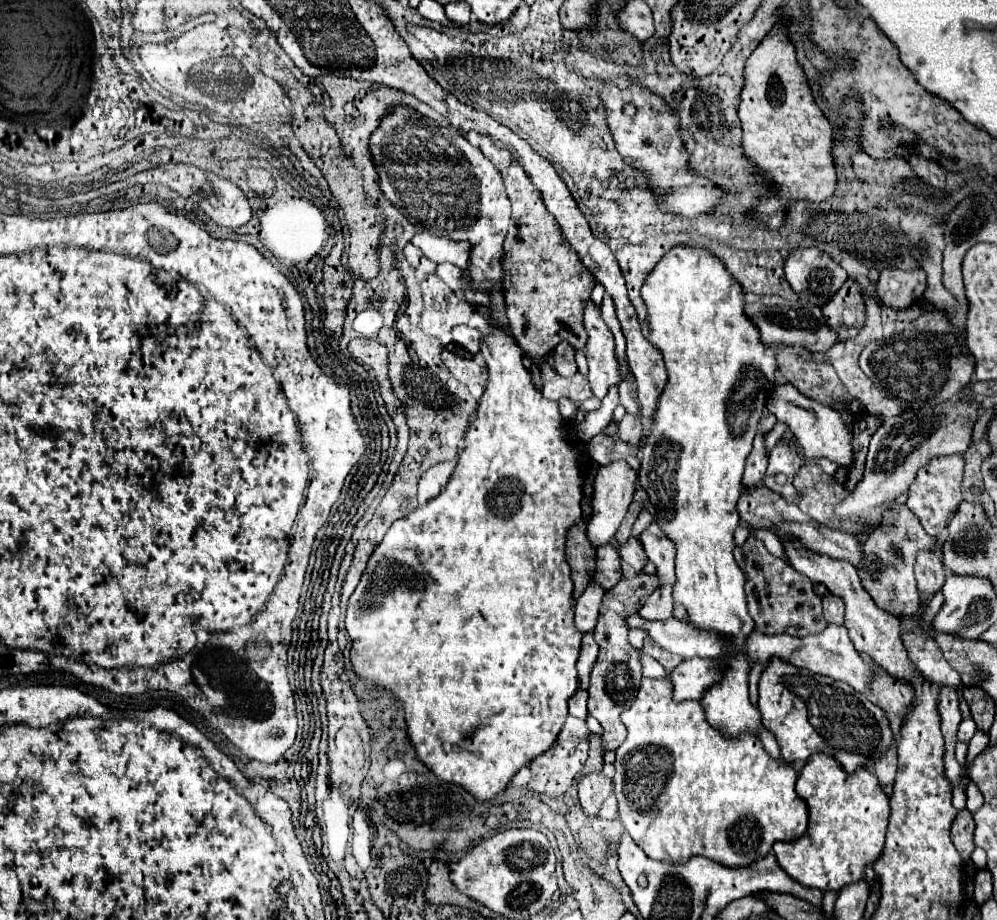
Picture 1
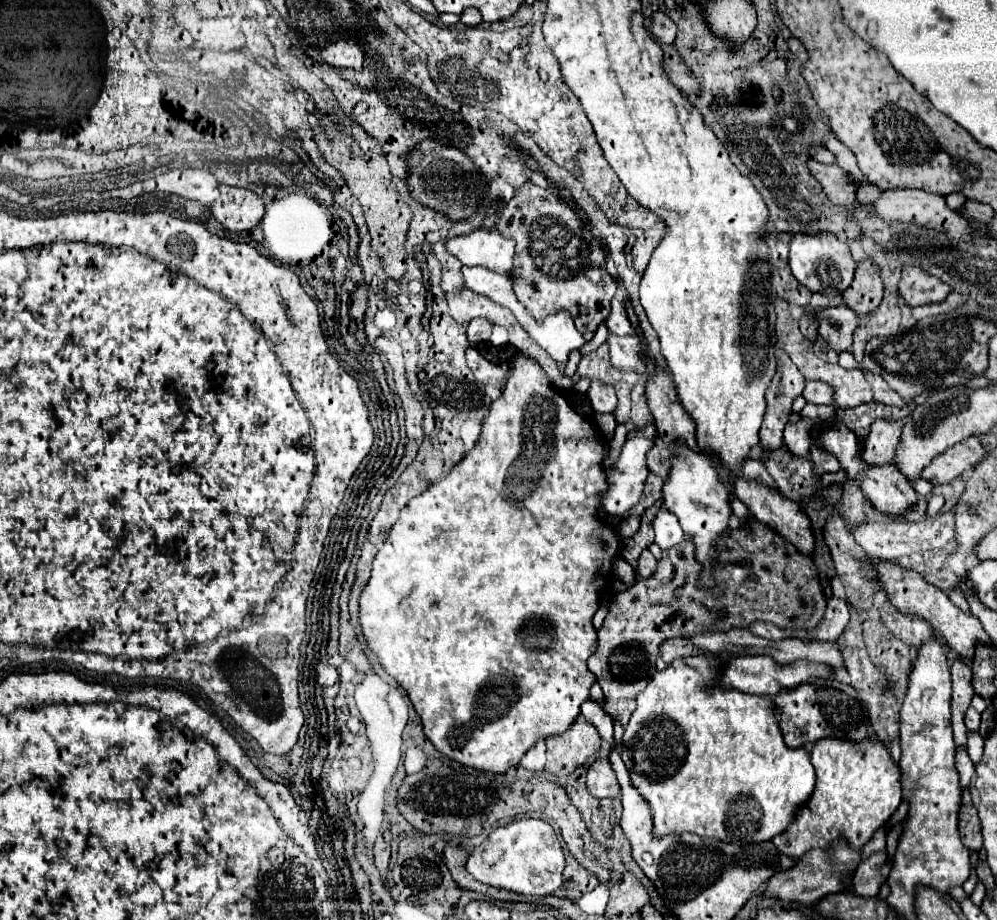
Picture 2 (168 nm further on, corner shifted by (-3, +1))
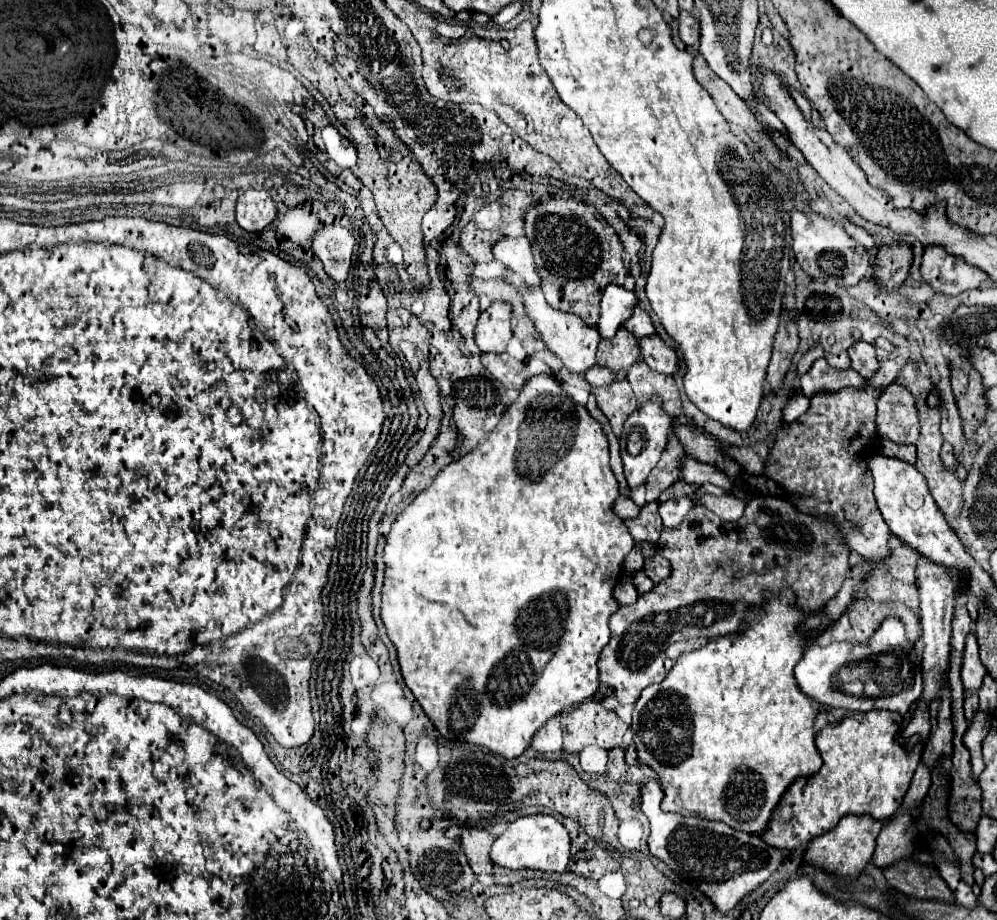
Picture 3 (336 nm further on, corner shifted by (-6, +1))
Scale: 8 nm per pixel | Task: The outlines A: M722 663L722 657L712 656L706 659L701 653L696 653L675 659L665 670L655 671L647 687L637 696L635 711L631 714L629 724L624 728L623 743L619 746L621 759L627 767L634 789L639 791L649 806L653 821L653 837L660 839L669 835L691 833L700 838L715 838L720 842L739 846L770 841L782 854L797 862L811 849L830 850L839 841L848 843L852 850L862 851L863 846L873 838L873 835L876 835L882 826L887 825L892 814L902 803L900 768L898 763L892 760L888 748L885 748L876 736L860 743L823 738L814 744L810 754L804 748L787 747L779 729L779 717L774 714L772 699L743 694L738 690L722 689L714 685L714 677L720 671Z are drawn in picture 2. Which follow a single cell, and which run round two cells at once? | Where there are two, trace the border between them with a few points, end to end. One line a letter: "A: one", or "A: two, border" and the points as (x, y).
A: two, border (810, 754), (809, 761), (815, 775), (812, 792), (785, 829), (769, 840)

